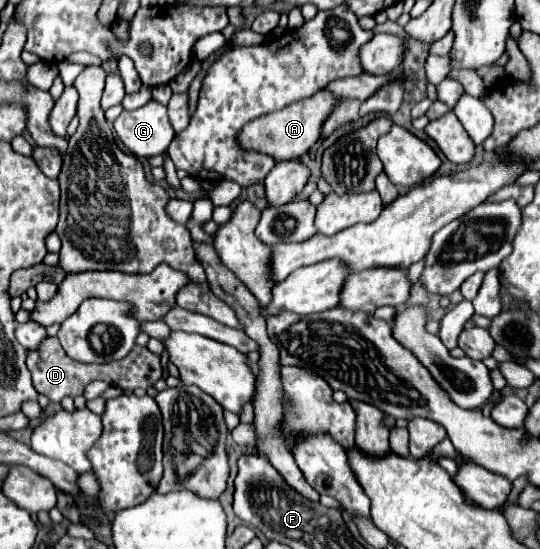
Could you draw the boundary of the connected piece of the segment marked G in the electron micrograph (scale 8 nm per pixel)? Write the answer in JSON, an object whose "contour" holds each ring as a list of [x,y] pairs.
{"contour":[[[150,100],[138,110],[124,110],[114,120],[114,130],[118,140],[136,158],[152,158],[164,154],[174,138],[170,128],[166,106]]]}

